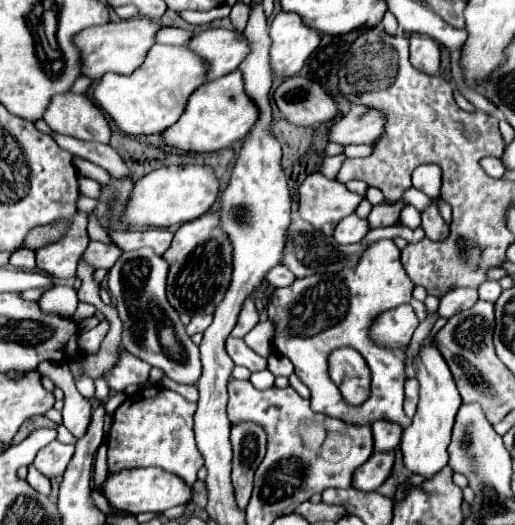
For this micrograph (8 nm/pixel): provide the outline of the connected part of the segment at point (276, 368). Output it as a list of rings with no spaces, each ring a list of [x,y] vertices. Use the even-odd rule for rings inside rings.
[[[273,355],[273,357],[269,357],[269,367],[267,367],[267,369],[269,369],[275,377],[289,377],[293,373],[293,365],[291,365],[289,361],[287,361],[287,363],[281,363],[281,359],[283,359],[283,355]]]

